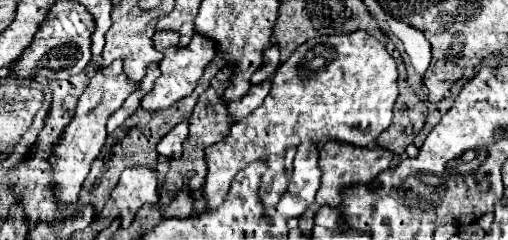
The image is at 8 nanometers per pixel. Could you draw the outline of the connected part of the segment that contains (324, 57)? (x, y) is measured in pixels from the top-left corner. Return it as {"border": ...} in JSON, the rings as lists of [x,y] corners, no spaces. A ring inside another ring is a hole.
{"border":[[[362,30],[342,36],[316,36],[304,42],[276,70],[272,78],[272,90],[266,96],[264,104],[256,108],[252,114],[248,114],[244,120],[232,124],[230,134],[224,140],[204,150],[204,160],[208,166],[204,182],[204,198],[208,202],[208,210],[216,210],[216,206],[222,204],[238,170],[256,160],[268,162],[268,172],[262,176],[260,184],[260,200],[264,204],[264,210],[274,208],[288,190],[288,182],[292,178],[292,160],[296,154],[296,146],[300,146],[300,142],[316,142],[316,146],[322,146],[328,140],[338,140],[360,148],[374,144],[374,140],[392,122],[392,108],[398,96],[396,78],[398,72],[394,58],[386,52],[382,42],[378,42],[376,38],[372,38]]]}

